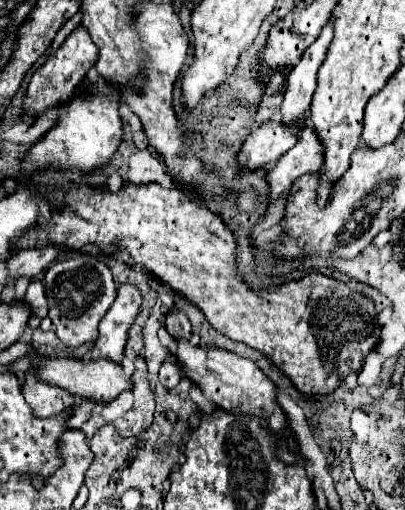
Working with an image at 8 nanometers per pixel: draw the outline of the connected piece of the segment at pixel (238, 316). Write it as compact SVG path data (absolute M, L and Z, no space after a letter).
M124 183L118 193L88 187L70 187L64 199L66 207L56 213L44 229L38 227L30 231L30 235L26 235L22 243L18 243L18 249L36 247L38 243L46 241L54 241L60 247L72 249L80 249L86 243L96 243L106 253L128 249L138 265L144 265L150 273L154 273L174 291L180 291L184 297L188 297L206 315L206 319L216 331L234 341L246 343L252 349L264 351L272 359L272 363L280 367L302 393L332 393L348 373L358 371L362 367L366 355L380 341L380 325L374 311L374 303L336 279L330 279L320 273L310 273L298 281L268 287L262 293L252 289L246 283L244 275L238 271L238 243L234 233L228 229L228 225L218 213L212 213L200 203L196 205L180 189L168 189L158 183Z

